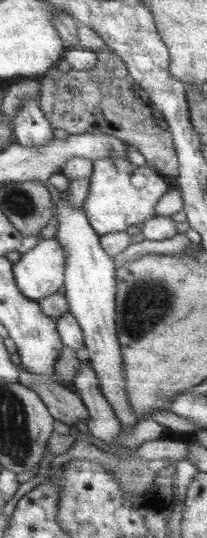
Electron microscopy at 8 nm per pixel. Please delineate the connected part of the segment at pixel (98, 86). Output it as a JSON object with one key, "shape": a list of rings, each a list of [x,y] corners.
{"shape":[[[101,46],[95,51],[97,60],[93,68],[85,71],[70,69],[67,72],[60,71],[53,66],[41,76],[40,94],[38,95],[38,107],[43,112],[49,125],[55,129],[63,129],[71,135],[77,134],[107,134],[131,145],[139,150],[139,153],[151,163],[155,170],[163,176],[177,177],[179,163],[171,143],[172,135],[167,129],[161,129],[156,124],[157,115],[151,107],[149,95],[133,81],[126,70],[126,65],[121,58],[108,46]]]}

